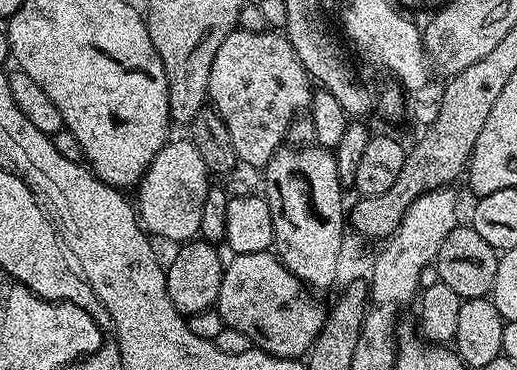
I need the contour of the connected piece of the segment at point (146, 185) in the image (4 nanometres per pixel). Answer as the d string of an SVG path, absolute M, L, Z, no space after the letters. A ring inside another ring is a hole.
M188 138L166 142L155 161L145 170L145 175L135 188L135 210L141 226L158 240L170 239L173 245L192 240L201 230L203 201L211 186L211 173L199 157L199 149ZM210 179L210 180L209 180ZM158 235L158 236L157 236Z

